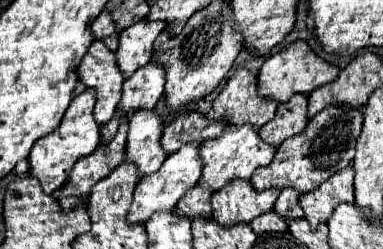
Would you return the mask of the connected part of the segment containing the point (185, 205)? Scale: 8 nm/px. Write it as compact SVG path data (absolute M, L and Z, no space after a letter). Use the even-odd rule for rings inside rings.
M195 185L193 189L187 191L187 195L179 201L177 211L181 211L181 215L187 215L187 219L197 219L199 215L203 215L203 219L211 217L211 191L207 191L203 185Z

